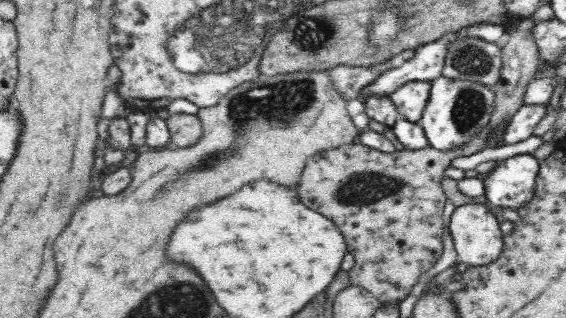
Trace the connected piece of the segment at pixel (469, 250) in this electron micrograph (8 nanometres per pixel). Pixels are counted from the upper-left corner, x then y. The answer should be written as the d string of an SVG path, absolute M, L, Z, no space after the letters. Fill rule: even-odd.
M468 203L456 207L450 216L449 226L459 263L466 263L469 266L484 266L500 259L502 248L504 248L502 240L506 237L503 237L500 222L490 211L489 205Z

